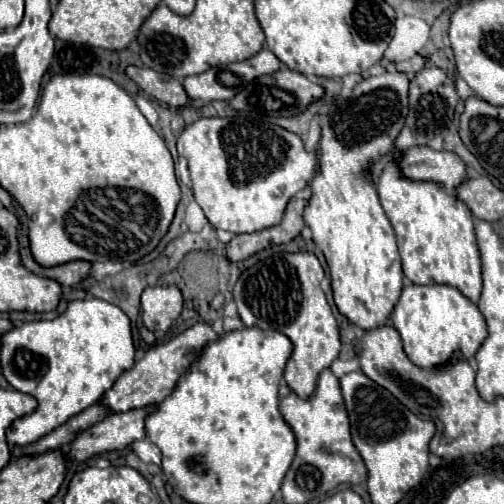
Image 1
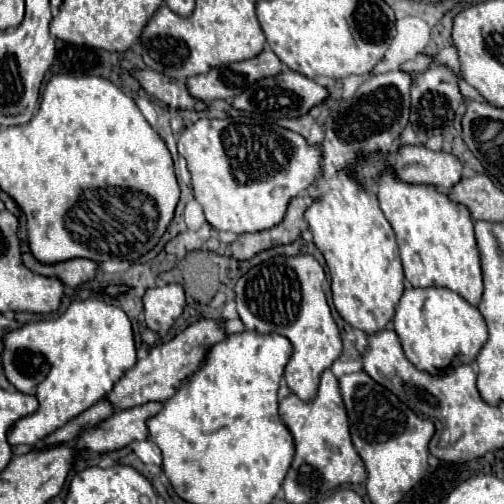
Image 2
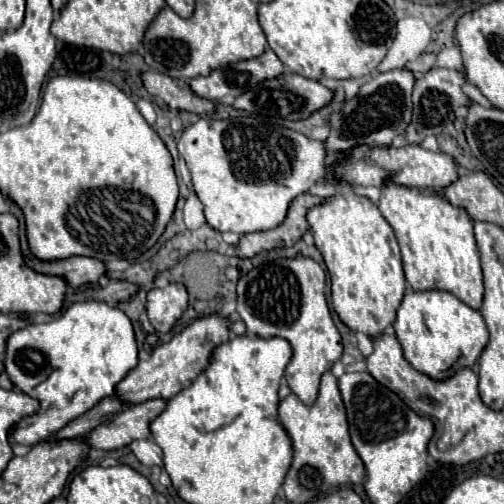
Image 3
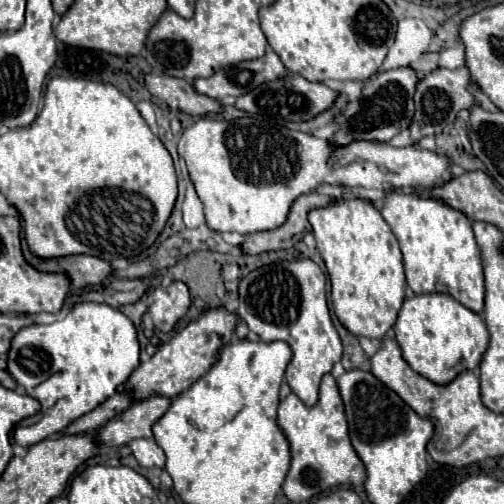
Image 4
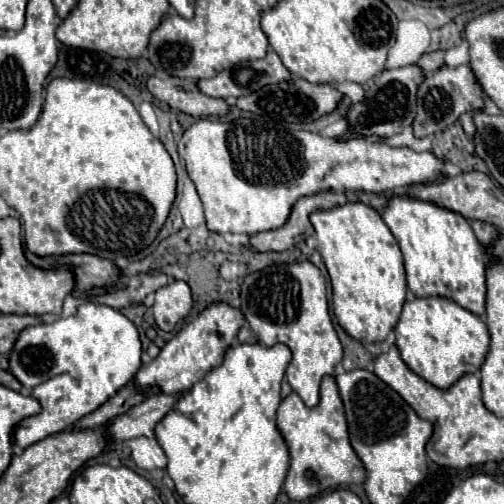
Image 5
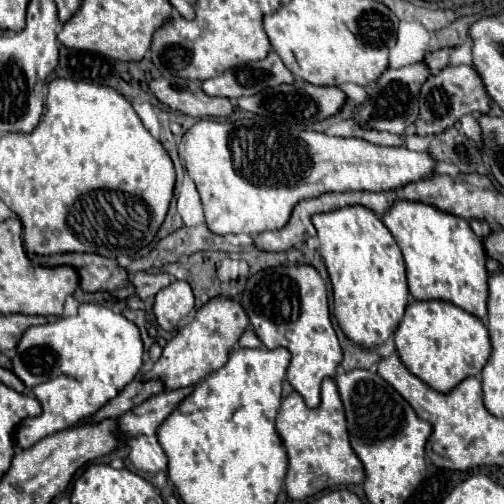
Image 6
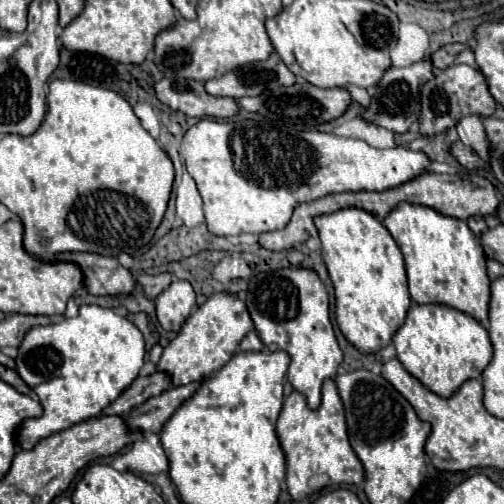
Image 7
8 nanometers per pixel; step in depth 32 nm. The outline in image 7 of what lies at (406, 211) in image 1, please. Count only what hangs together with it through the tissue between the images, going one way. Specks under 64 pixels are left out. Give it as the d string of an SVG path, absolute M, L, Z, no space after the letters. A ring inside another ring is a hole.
M400 202L382 224L402 250L410 296L416 304L444 304L476 318L488 328L490 278L486 274L486 256L464 220L442 216L426 206Z

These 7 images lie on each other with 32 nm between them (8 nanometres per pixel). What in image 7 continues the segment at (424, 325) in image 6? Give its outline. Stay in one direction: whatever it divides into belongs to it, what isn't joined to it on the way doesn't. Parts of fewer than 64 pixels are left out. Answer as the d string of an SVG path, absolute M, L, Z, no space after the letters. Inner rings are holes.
M438 304L410 308L404 324L394 336L394 348L402 366L442 398L450 398L458 392L462 382L480 378L492 360L492 344L484 326L460 310Z

